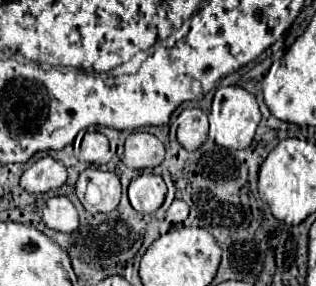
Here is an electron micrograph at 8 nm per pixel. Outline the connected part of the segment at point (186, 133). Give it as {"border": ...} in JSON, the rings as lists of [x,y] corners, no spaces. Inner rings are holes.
{"border":[[[185,109],[177,117],[177,123],[179,123],[177,141],[187,151],[199,149],[207,141],[209,123],[207,123],[207,115],[201,109]]]}

